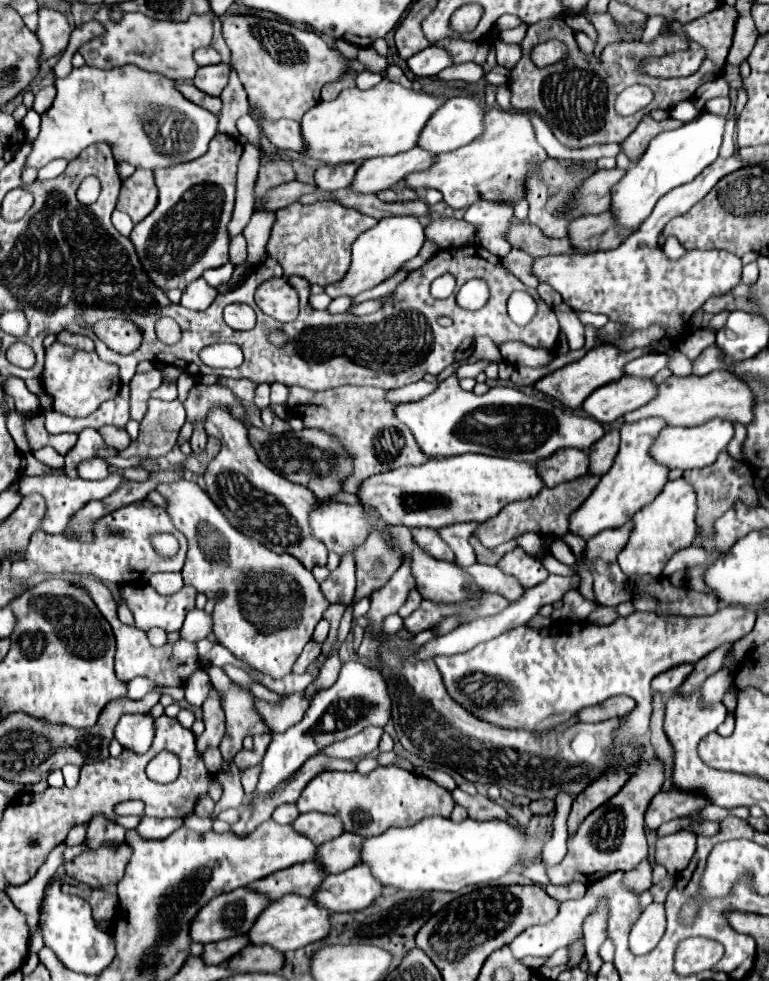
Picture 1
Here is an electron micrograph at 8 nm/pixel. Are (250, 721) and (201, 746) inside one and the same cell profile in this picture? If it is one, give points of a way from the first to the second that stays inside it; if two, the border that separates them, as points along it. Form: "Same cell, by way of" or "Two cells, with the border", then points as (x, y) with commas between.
Two cells, with the border (211, 688), (218, 691), (221, 697), (222, 711), (224, 711), (225, 715), (226, 730), (220, 741), (219, 748)

